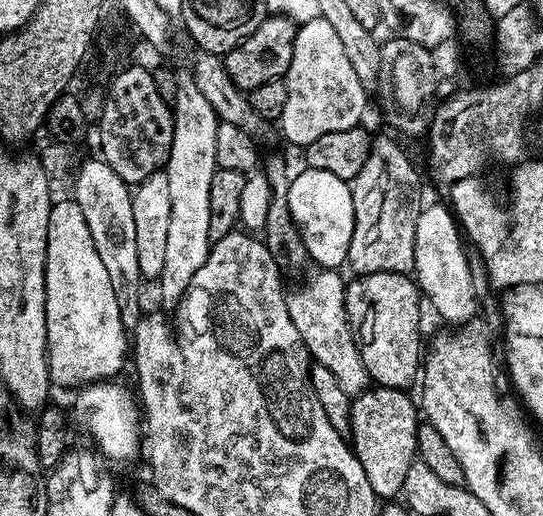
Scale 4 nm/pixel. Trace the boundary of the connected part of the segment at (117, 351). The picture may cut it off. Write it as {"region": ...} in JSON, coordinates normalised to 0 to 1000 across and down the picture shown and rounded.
{"region":[[[133,388],[99,390],[98,409],[90,421],[87,504],[83,506],[83,603],[87,605],[87,667],[90,669],[90,738],[99,750],[147,752],[168,740],[208,736],[217,731],[215,723],[230,709],[230,655],[234,663],[234,641],[219,605],[219,581],[212,581],[212,558],[204,558],[204,543],[197,537],[197,519],[190,519],[190,504],[182,504],[182,488],[175,488],[175,473],[168,465],[160,426],[153,426],[153,411],[145,411],[145,395]]]}

